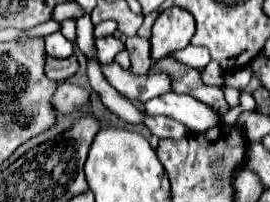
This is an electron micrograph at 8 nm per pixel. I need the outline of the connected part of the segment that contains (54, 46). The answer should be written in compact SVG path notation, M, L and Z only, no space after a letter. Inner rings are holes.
M61 31L46 36L44 40L46 40L46 52L48 52L48 56L52 56L52 58L68 58L68 56L74 54L74 46L72 46L68 40L64 40ZM58 36L60 36L60 40L58 40Z

